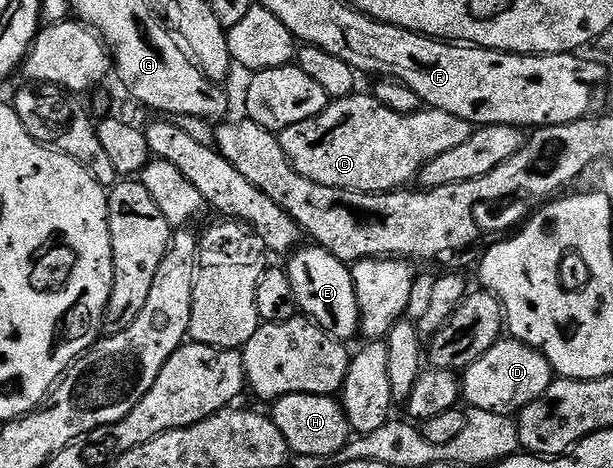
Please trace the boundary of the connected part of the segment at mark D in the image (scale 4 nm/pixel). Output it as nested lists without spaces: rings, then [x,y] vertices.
[[[500,339],[493,347],[489,347],[489,351],[485,351],[485,355],[481,355],[481,359],[477,359],[472,365],[462,370],[461,397],[464,402],[468,401],[466,404],[470,408],[493,411],[493,415],[510,417],[520,413],[529,403],[533,403],[533,399],[545,395],[552,380],[553,370],[549,359],[545,359],[539,350],[514,339]]]

